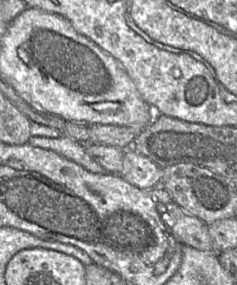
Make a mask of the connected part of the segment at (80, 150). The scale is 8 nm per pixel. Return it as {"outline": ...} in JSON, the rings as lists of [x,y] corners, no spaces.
{"outline":[[[31,136],[27,142],[30,146],[52,150],[59,155],[71,160],[91,173],[102,174],[106,170],[95,162],[86,152],[85,145],[66,136],[47,138]]]}

